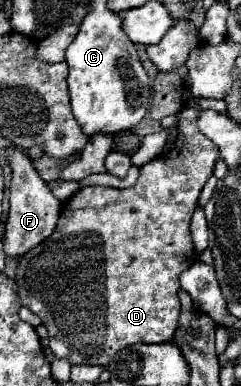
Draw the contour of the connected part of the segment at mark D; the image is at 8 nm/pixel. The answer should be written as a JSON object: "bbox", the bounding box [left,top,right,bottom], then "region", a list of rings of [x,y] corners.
{"bbox":[16,107,218,365],"region":[[[184,107],[180,113],[180,125],[178,125],[178,141],[174,145],[172,151],[152,159],[150,163],[140,167],[140,177],[138,181],[130,187],[130,189],[110,189],[110,187],[82,187],[80,191],[76,191],[62,207],[60,219],[56,223],[54,233],[42,241],[40,245],[36,245],[34,249],[30,249],[26,255],[22,255],[18,259],[18,267],[16,267],[16,293],[20,297],[20,303],[28,309],[32,309],[32,313],[36,313],[42,319],[42,325],[48,329],[48,347],[50,351],[58,357],[58,359],[68,359],[70,365],[108,365],[112,361],[112,357],[122,351],[128,345],[134,343],[166,343],[174,337],[174,331],[178,327],[178,315],[180,315],[180,301],[178,301],[178,277],[182,271],[186,271],[188,267],[194,265],[196,261],[196,253],[194,253],[194,243],[190,237],[190,217],[196,209],[196,201],[200,197],[200,191],[206,183],[206,179],[212,175],[214,171],[214,163],[218,159],[218,149],[216,145],[204,137],[196,125],[196,113],[200,113],[200,109],[190,109]]]}

